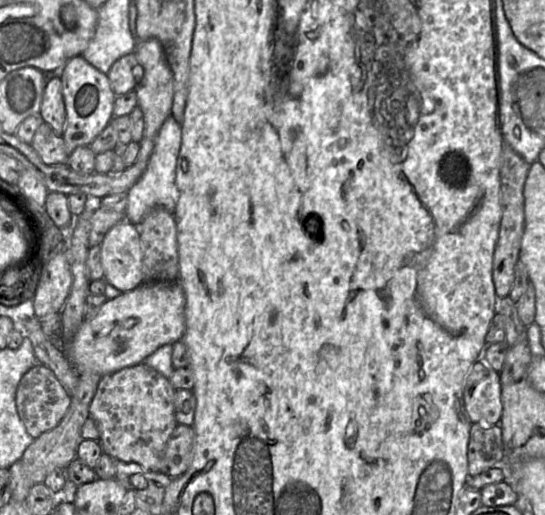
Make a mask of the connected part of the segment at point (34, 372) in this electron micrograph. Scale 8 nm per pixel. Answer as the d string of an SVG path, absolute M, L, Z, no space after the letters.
M37 363L20 379L16 390L16 409L27 433L37 439L42 433L55 428L65 416L70 405L70 392L60 383L53 372Z

